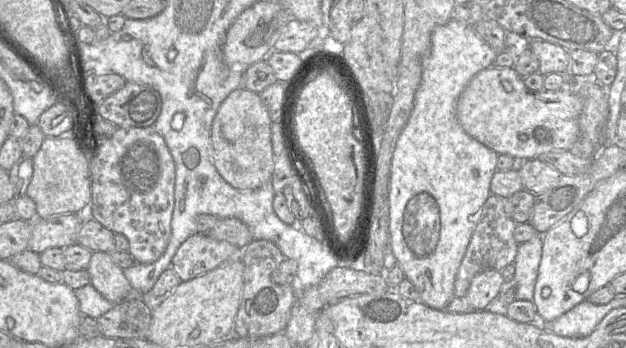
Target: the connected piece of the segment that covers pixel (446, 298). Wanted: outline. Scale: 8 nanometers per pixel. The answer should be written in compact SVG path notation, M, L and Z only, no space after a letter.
M455 18L448 23L435 27L431 34L431 46L424 59L421 83L416 91L411 115L398 137L391 160L389 177L389 243L397 263L402 268L405 279L409 280L420 295L420 301L435 310L443 310L455 297L454 281L472 234L479 220L480 211L488 199L491 179L497 170L498 154L469 136L461 127L457 118L457 102L471 79L480 71L494 65L497 53L476 33L474 26L470 26Z

